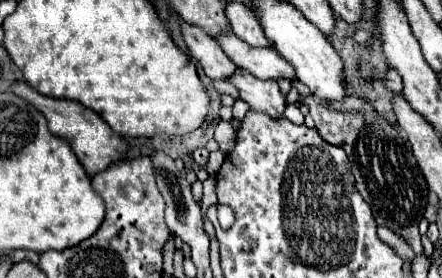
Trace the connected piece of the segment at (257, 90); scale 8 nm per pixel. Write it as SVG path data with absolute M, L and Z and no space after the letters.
M238 69L226 81L238 89L240 99L246 101L252 111L260 111L276 119L282 117L282 111L286 107L286 97L280 93L278 83L274 79L260 81L254 75Z

